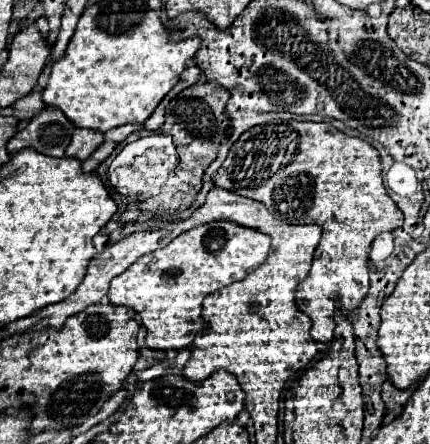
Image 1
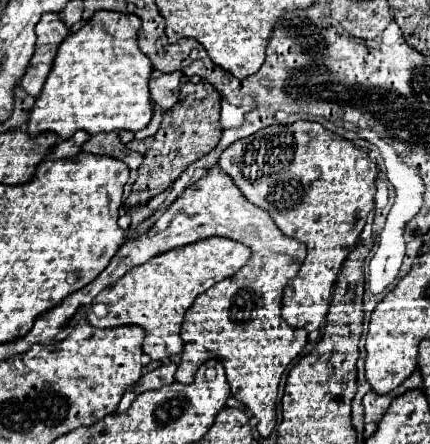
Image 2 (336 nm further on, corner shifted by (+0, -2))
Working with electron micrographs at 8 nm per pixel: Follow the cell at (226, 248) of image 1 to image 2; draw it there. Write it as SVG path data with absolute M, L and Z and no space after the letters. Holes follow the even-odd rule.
M217 236L153 256L149 262L133 266L123 278L101 290L87 310L87 322L101 330L127 324L141 326L145 330L142 351L151 360L163 360L181 354L183 340L179 336L179 330L189 306L213 284L233 276L249 260L249 256L251 250L247 246ZM99 304L105 306L103 316L95 310Z

